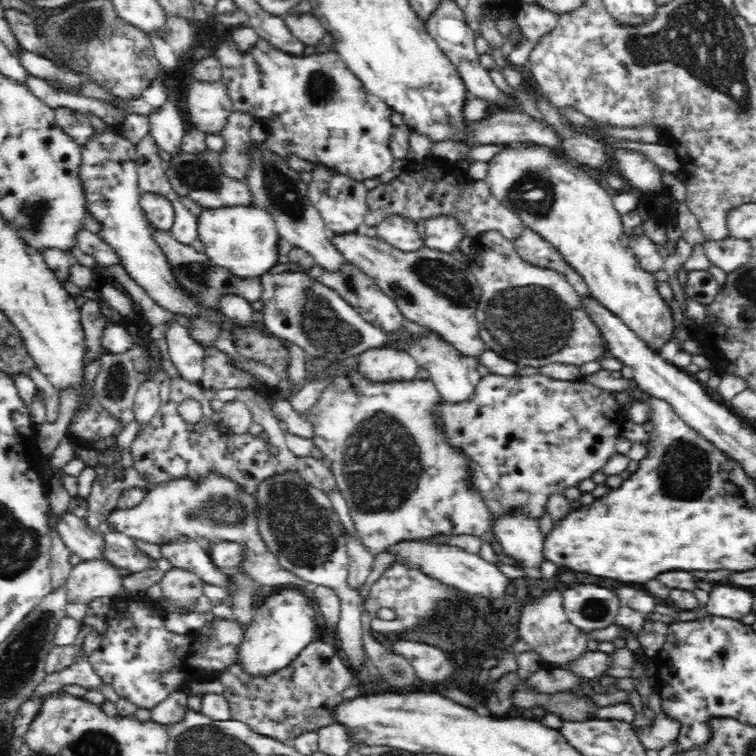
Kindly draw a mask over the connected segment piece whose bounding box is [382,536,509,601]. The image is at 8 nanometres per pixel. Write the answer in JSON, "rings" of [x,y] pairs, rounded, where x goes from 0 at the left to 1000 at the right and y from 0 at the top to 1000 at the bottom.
{"rings":[[[574,709],[528,713],[526,717],[507,724],[505,729],[516,735],[519,747],[532,749],[558,758],[566,767],[574,767],[586,775],[638,788],[646,791],[647,795],[668,788],[672,784],[673,766],[653,746],[638,739],[634,733],[624,733],[624,730],[618,730],[614,725],[603,722],[603,720],[582,717],[582,714],[574,714],[571,710]]]}

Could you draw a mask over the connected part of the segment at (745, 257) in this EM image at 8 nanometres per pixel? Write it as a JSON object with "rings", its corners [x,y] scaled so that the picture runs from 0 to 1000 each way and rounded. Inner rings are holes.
{"rings":[[[963,311],[950,317],[937,317],[931,323],[937,344],[958,360],[968,360],[992,345],[993,321],[991,316]]]}

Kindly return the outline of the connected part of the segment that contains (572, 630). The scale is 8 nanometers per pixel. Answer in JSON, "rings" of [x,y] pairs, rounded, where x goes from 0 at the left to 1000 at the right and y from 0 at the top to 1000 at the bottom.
{"rings":[[[741,783],[705,791],[693,799],[685,827],[687,844],[698,851],[706,862],[714,865],[720,878],[738,886],[751,886],[758,877],[770,870],[778,860],[779,836],[754,823],[745,806],[745,791]]]}

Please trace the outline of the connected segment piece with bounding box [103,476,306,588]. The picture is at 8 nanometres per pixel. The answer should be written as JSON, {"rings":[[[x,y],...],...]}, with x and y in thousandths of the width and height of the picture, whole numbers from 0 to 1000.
{"rings":[[[278,630],[267,640],[251,640],[247,635],[230,635],[212,640],[194,649],[193,656],[177,669],[160,671],[153,667],[138,680],[139,690],[153,702],[173,713],[188,713],[206,720],[210,713],[230,712],[234,706],[255,708],[258,712],[282,712],[284,716],[307,714],[317,721],[328,718],[328,743],[325,755],[336,761],[340,772],[362,776],[394,775],[399,778],[405,769],[374,753],[364,738],[351,730],[341,710],[337,689],[337,665],[335,656],[313,648],[302,632]]]}

